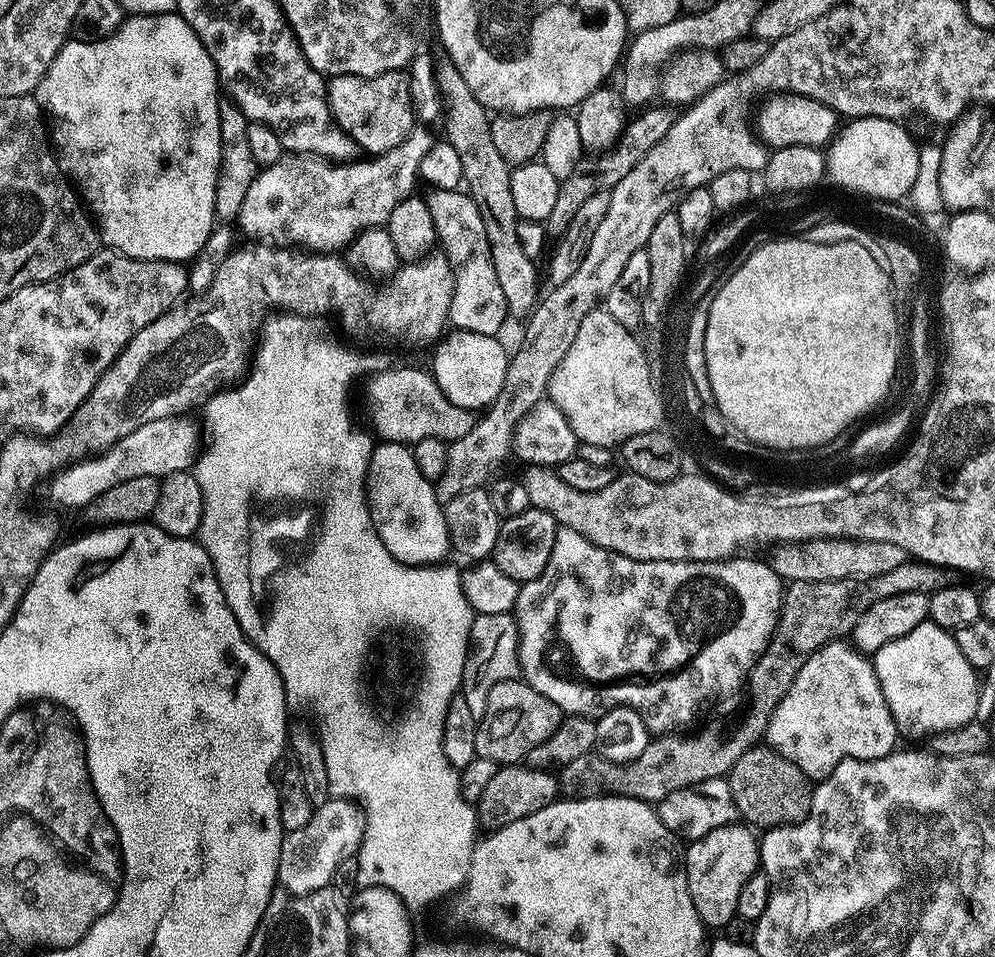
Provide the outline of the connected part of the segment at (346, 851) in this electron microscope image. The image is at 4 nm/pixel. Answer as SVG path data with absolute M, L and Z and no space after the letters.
M330 798L319 805L302 830L284 834L276 871L279 887L296 896L329 887L341 862L361 851L365 827L365 813L361 805L351 799Z

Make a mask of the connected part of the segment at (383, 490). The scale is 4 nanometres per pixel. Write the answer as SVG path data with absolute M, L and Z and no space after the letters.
M385 440L373 449L366 477L366 503L374 530L380 535L380 543L386 546L386 550L390 550L390 554L398 562L432 566L443 561L440 559L450 552L446 518L440 500L436 497L436 485L422 475L422 470L418 470L409 445Z

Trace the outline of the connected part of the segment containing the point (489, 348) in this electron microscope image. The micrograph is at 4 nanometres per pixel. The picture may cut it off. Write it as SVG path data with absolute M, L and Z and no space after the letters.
M452 330L435 345L434 351L430 375L454 406L484 410L500 397L510 359L509 349L504 349L500 338Z

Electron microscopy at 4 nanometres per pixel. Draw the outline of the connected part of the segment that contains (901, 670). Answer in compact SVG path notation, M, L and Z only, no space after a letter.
M925 622L914 626L910 634L902 634L902 638L886 642L874 653L876 677L882 686L882 694L888 703L890 714L896 723L897 733L904 736L925 736L931 738L939 732L949 732L958 726L966 726L976 720L978 710L978 672L962 658L962 650L958 650L955 635L947 628Z

